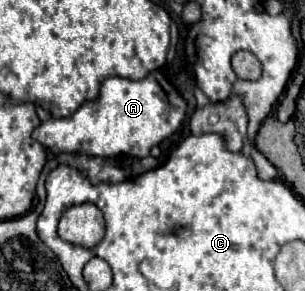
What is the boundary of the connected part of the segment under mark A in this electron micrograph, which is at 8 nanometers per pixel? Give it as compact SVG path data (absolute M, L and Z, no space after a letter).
M154 74L142 80L110 76L102 82L96 100L82 104L68 118L50 118L34 130L34 140L54 152L82 152L88 156L116 158L120 154L146 158L150 148L174 134L186 116L186 100L178 96L174 106L168 102L164 86Z

